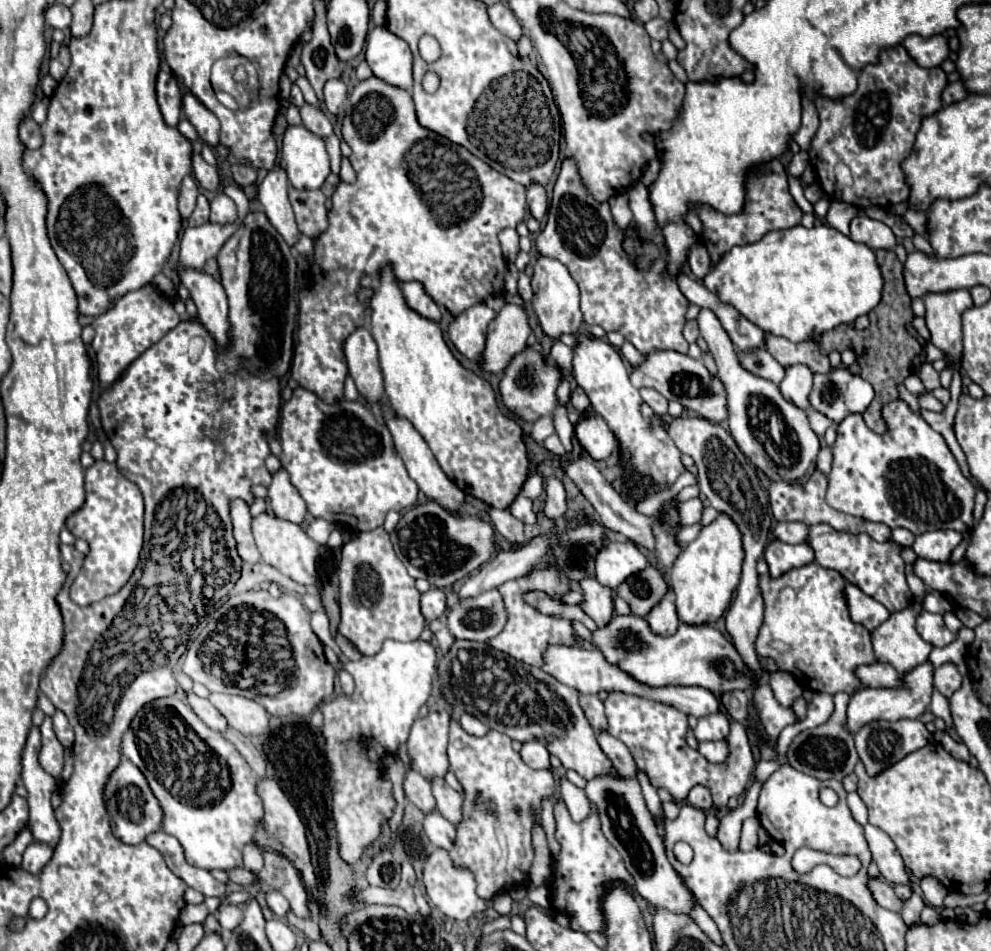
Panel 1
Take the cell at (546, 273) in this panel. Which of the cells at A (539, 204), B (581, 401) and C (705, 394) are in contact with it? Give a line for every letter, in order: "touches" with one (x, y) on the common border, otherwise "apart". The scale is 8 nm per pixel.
A: apart
B: apart
C: apart

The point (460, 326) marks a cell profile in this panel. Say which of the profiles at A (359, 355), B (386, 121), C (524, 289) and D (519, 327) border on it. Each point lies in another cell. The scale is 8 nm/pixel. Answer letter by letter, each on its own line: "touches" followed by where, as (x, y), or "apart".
A: apart
B: touches (469, 307)
C: apart
D: touches (485, 336)

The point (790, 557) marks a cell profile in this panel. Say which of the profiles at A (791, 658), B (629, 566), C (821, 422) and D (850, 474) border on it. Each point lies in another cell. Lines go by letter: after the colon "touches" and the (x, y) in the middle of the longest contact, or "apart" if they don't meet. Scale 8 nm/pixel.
A: touches (789, 570)
B: apart
C: apart
D: apart

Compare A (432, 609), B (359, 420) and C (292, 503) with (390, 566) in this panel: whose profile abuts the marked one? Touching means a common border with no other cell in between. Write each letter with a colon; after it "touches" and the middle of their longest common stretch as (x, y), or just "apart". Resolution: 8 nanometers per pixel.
A: touches (421, 611)
B: touches (369, 530)
C: apart

